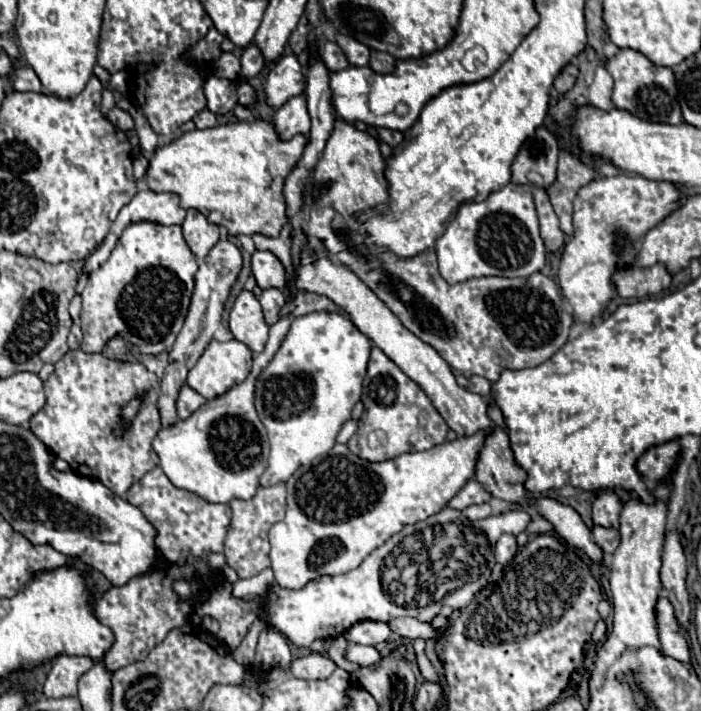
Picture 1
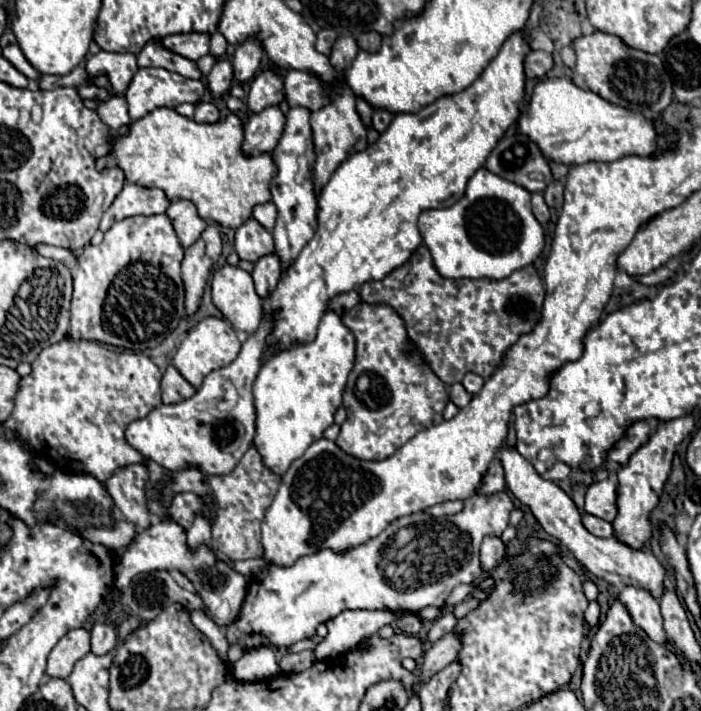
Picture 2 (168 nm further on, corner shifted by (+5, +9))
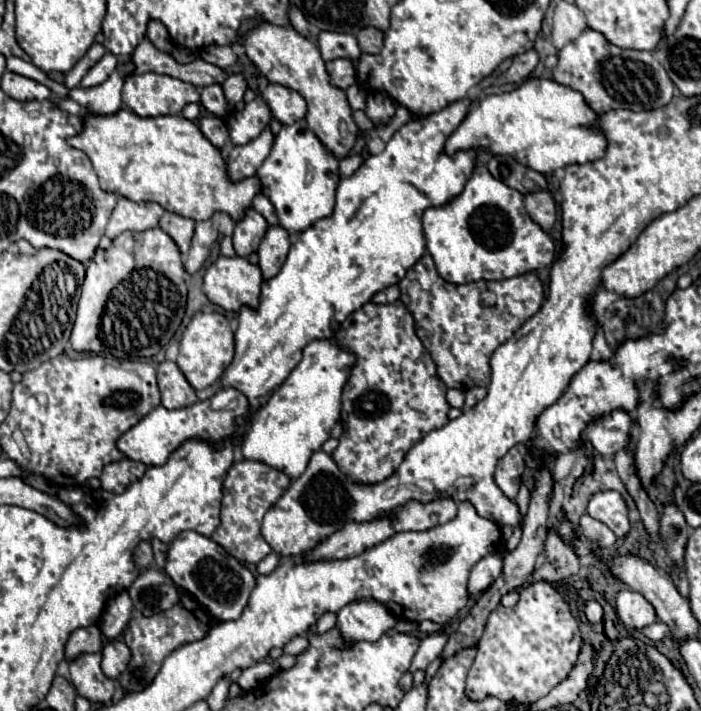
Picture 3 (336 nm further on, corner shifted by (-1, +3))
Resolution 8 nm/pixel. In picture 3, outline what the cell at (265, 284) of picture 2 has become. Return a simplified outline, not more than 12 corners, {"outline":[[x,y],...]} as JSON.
{"outline":[[270,226],[258,246],[260,270],[272,278],[288,256],[290,234]]}

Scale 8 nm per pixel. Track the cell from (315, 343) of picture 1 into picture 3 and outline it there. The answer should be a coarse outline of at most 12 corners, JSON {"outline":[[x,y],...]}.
{"outline":[[306,344],[242,456],[292,480],[330,438],[352,354]]}

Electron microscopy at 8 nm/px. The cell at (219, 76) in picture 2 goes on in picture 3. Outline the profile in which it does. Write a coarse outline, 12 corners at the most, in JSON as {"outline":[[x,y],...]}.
{"outline":[[222,86],[200,90],[200,104],[214,116],[230,114]]}

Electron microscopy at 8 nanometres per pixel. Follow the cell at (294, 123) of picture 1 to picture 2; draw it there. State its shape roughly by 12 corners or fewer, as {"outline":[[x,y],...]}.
{"outline":[[278,106],[252,114],[244,126],[246,154],[274,150],[286,126]]}

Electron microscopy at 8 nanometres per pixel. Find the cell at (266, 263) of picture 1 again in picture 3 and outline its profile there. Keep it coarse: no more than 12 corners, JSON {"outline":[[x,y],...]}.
{"outline":[[254,208],[234,224],[234,250],[258,250],[268,222]]}

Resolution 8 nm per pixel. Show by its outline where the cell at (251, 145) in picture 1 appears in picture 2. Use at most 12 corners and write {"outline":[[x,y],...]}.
{"outline":[[158,108],[98,168],[236,230],[270,202],[272,152],[228,114]]}

